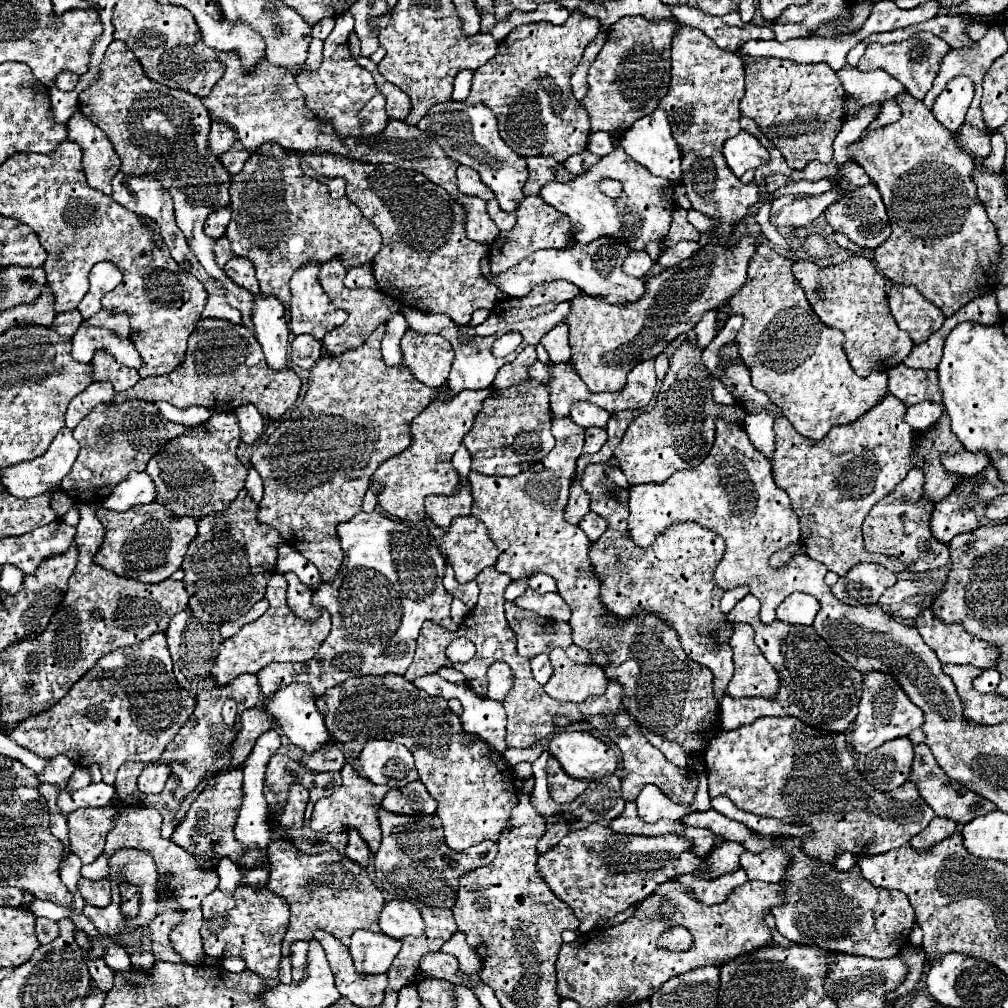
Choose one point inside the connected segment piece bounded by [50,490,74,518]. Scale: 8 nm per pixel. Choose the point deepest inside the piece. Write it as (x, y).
(60, 502)

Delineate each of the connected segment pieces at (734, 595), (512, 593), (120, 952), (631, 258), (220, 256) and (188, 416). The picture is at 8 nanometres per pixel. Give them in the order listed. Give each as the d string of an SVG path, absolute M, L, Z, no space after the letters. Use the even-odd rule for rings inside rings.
M740 586L740 588L736 588L736 590L728 590L726 594L724 594L724 598L722 598L722 612L730 612L734 606L736 606L736 602L738 600L742 600L744 596L748 596L750 594L750 588L746 586Z
M520 578L520 580L512 580L512 584L506 588L506 592L504 592L504 598L506 600L516 600L524 590L528 588L528 584L526 584L526 578Z
M106 938L104 940L104 944L106 944L106 952L104 952L104 962L112 968L112 970L122 970L122 972L128 972L128 970L132 970L132 966L130 966L130 958L128 958L128 954L124 952L124 948L120 948L120 946L110 946L110 940Z
M630 252L624 258L624 264L622 264L622 270L628 276L636 276L636 278L646 276L650 268L652 268L652 260L650 260L650 256L646 252Z
M222 236L222 238L216 240L216 244L214 244L214 256L216 256L216 264L218 264L220 268L224 268L226 262L228 262L230 258L234 258L234 252L230 250L230 242L226 240L226 236Z
M188 406L186 410L178 408L160 408L162 416L170 418L172 422L178 422L182 426L198 426L206 422L206 408L204 406Z

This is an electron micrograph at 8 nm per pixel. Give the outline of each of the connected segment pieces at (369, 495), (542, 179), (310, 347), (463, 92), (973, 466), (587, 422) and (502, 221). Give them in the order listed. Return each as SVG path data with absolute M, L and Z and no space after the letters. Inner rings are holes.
M372 482L372 484L370 484L370 488L366 490L366 498L364 498L364 506L362 506L362 510L366 510L366 512L376 510L380 488L382 488L382 486L380 486L380 482Z
M526 158L528 162L528 170L530 170L530 178L526 182L526 194L530 196L538 196L540 188L548 182L568 182L574 180L576 176L572 176L560 162L550 160L550 158Z
M296 336L292 342L292 362L298 368L310 370L322 358L322 344L312 336Z
M460 72L454 80L454 92L452 100L466 100L470 92L470 82L472 82L472 72Z
M962 452L962 454L954 454L954 456L944 456L942 464L946 466L948 472L956 472L956 474L964 474L964 476L972 476L976 472L982 472L988 464L986 464L986 456L974 456L970 452Z
M576 402L572 408L570 408L570 418L584 426L584 428L590 428L590 426L602 426L606 428L608 420L610 420L610 414L590 402Z
M490 200L488 202L488 214L490 214L490 218L494 220L494 224L500 230L512 230L514 224L516 224L516 214L514 212L502 212L498 208L498 202L496 200Z

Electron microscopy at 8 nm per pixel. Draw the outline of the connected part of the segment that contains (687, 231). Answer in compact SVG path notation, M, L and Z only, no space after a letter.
M676 208L672 212L672 226L670 226L670 232L664 240L664 246L670 248L682 240L694 240L698 242L700 240L700 232L686 220L686 210L684 208Z

